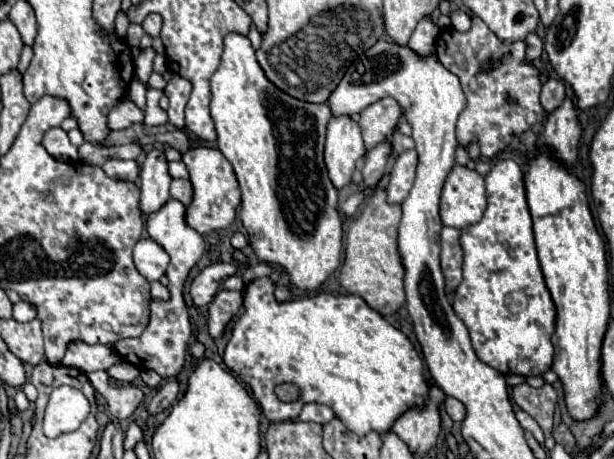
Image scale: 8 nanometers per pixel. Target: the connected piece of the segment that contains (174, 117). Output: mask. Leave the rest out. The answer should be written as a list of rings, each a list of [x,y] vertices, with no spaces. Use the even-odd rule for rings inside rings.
[[[165,72],[163,76],[165,76],[165,80],[167,80],[165,94],[167,94],[169,102],[171,102],[171,106],[169,106],[169,110],[167,110],[169,122],[171,122],[175,128],[183,130],[183,126],[185,126],[183,110],[185,110],[185,104],[187,104],[187,100],[189,100],[189,94],[191,94],[191,84],[189,84],[185,78],[181,78],[179,74]]]

